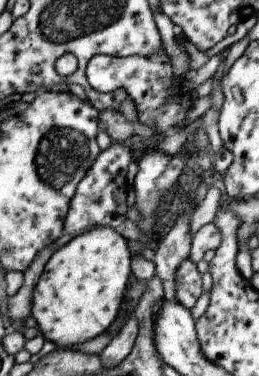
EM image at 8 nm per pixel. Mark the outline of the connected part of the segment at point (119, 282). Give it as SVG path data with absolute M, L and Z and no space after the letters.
M96 226L58 248L47 261L45 270L33 290L31 316L37 322L40 335L45 341L53 343L55 349L69 349L103 335L115 322L124 302L129 278L133 275L130 269L130 252L126 240L114 228Z

